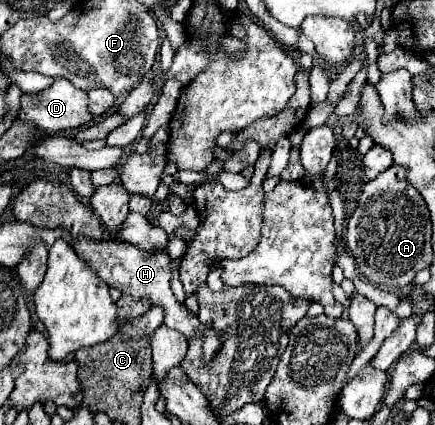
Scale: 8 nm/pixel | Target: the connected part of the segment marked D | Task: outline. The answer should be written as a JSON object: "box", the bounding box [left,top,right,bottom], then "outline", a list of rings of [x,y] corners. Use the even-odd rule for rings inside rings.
{"box":[19,78,93,132],"outline":[[[55,78],[53,84],[41,92],[23,92],[19,118],[25,118],[27,122],[41,126],[41,130],[45,132],[61,132],[89,124],[93,114],[87,110],[87,94],[83,90],[75,88],[67,78]]]}

